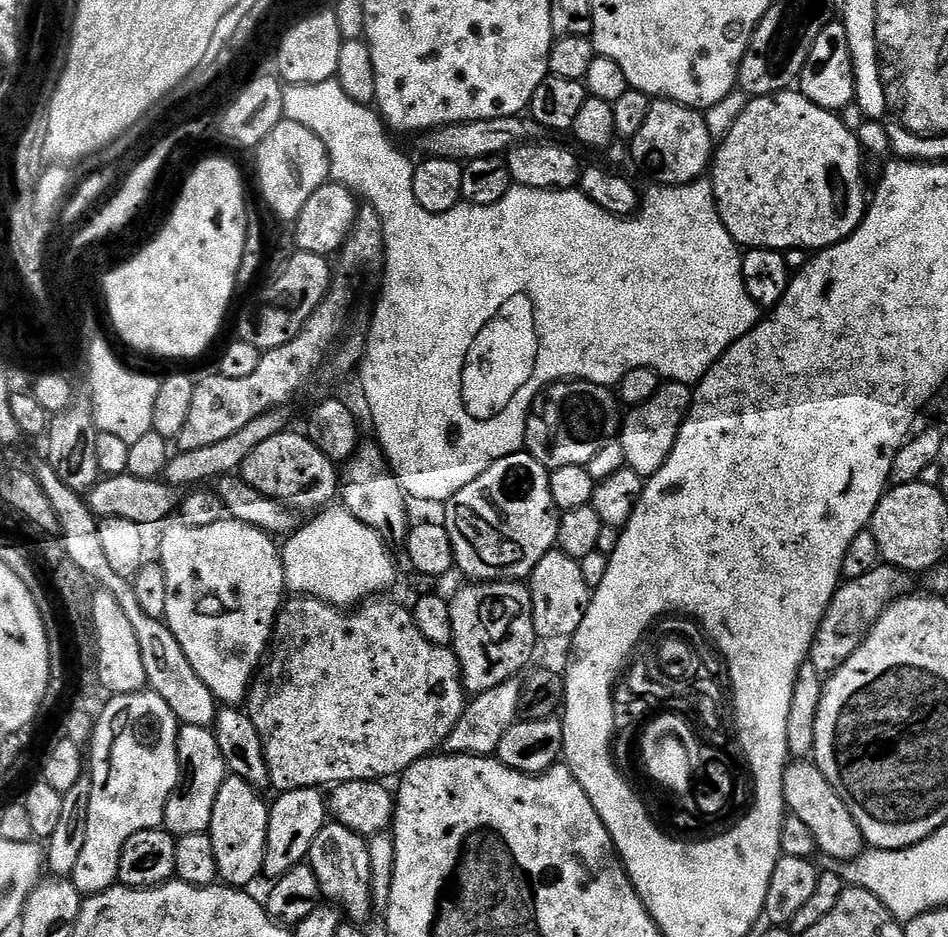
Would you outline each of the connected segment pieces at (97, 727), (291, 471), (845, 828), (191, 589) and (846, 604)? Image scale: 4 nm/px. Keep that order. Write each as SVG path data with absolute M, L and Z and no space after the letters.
M151 690L113 695L104 712L95 718L90 733L92 789L88 792L88 817L84 816L82 820L81 853L70 876L84 876L84 872L92 868L92 872L100 876L100 880L96 880L96 893L105 892L119 881L122 846L126 846L128 839L138 834L138 830L163 825L164 807L182 783L180 755L176 745L180 726L174 710L170 710L165 700Z
M281 430L278 432L275 432L270 438L266 438L262 443L256 444L254 446L254 450L250 450L250 454L244 459L243 464L240 465L238 472L239 475L242 477L245 484L249 484L250 487L253 488L256 492L259 492L260 494L264 496L268 496L272 500L277 500L280 502L280 504L287 506L289 509L297 510L296 508L301 508L302 511L311 513L313 510L320 510L323 509L325 506L331 505L328 504L333 499L334 501L337 499L338 496L338 468L336 472L336 468L334 465L333 457L330 457L325 454L324 451L322 451L321 448L319 448L313 440L311 440L307 435L301 434L299 436L296 432L287 432L287 430Z
M804 760L789 763L784 775L784 802L787 811L793 817L801 819L812 832L817 849L825 852L832 860L855 862L860 853L865 851L866 841L860 833L860 827L852 820L850 810L838 798L838 794L826 782L822 770L814 762Z
M225 518L214 522L214 526L177 526L160 540L158 563L166 574L164 620L182 650L186 650L194 674L210 686L216 701L224 706L245 703L250 685L269 651L276 618L286 600L284 557L278 544L268 536L271 535L263 528Z
M877 566L862 578L841 583L832 595L816 637L812 639L810 668L812 664L813 670L821 678L827 678L845 664L850 654L854 654L856 647L863 642L868 629L884 613L884 609L901 594L909 591L908 580L909 577L898 568Z

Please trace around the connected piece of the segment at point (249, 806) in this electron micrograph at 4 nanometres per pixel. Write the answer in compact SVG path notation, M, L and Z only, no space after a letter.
M228 775L218 790L218 802L214 802L214 814L208 827L208 835L212 838L214 858L218 862L218 876L225 885L241 890L249 887L248 883L255 878L266 862L268 850L268 809L269 801L263 800L261 793L242 778Z

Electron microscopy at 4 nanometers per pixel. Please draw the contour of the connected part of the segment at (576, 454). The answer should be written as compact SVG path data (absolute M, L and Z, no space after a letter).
M578 380L575 382L561 382L552 385L550 388L545 388L532 404L532 410L528 413L528 429L524 435L524 442L526 451L534 457L538 462L542 462L545 468L551 470L554 468L561 468L562 466L578 466L579 464L588 466L591 465L591 460L607 446L608 443L617 439L618 433L622 427L622 408L618 403L617 397L614 395L611 387L602 384L590 384L587 380Z

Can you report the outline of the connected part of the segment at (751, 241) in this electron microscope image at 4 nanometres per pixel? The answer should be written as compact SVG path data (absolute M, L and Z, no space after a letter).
M799 90L757 96L747 102L724 141L719 141L710 165L716 209L737 245L748 250L772 248L787 253L788 248L832 248L851 236L863 222L866 211L864 156L860 153L859 138L840 121L837 113L814 106Z

